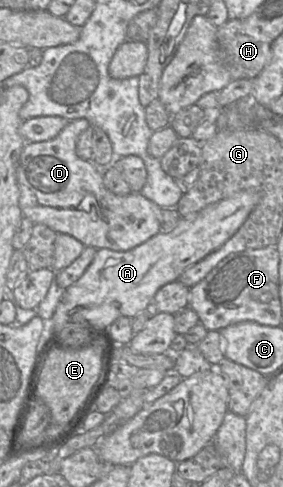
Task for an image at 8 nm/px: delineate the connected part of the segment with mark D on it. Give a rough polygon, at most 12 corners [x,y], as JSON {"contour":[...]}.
{"contour":[[72,120],[26,143],[23,217],[85,247],[129,251],[160,232],[162,208],[119,196],[76,154]]}

